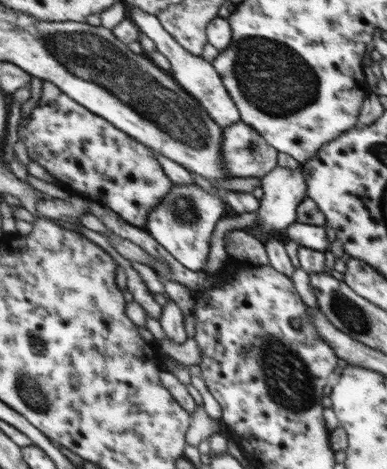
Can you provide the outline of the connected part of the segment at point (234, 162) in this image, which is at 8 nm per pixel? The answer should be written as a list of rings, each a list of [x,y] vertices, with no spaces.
[[[242,120],[223,129],[223,158],[231,178],[264,178],[278,166],[278,151]]]

